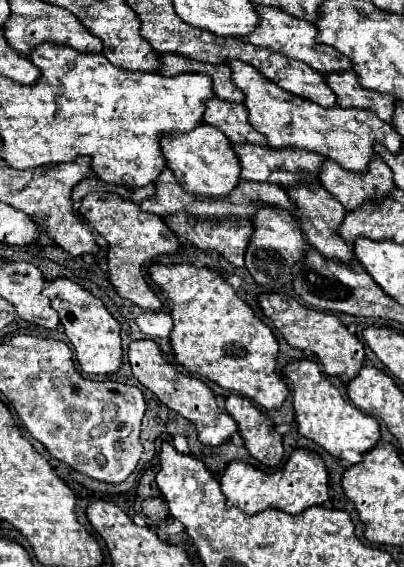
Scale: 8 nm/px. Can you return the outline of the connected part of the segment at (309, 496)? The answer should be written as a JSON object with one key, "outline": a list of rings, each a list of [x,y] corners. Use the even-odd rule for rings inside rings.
{"outline":[[[295,449],[285,467],[273,473],[263,473],[243,461],[231,461],[227,463],[219,483],[229,503],[239,507],[247,515],[261,513],[269,507],[297,515],[313,505],[323,505],[329,499],[329,475],[325,463],[317,453],[305,449]]]}

